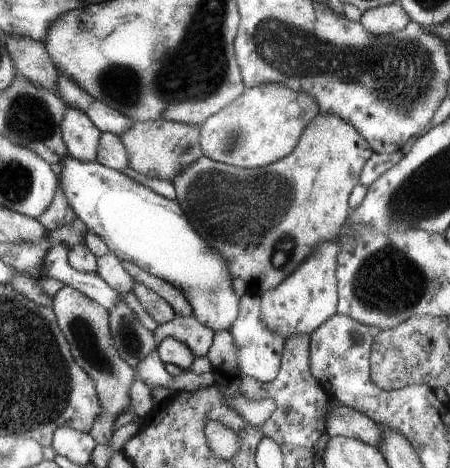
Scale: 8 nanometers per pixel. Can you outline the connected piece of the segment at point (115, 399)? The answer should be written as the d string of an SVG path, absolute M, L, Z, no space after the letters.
M64 285L54 295L51 308L57 314L59 326L71 345L75 360L94 377L97 385L102 412L98 419L94 420L94 426L88 433L97 445L115 444L113 423L120 414L129 410L129 387L137 376L136 370L127 365L114 348L108 310L99 306L95 300L91 300L79 290L67 285Z

